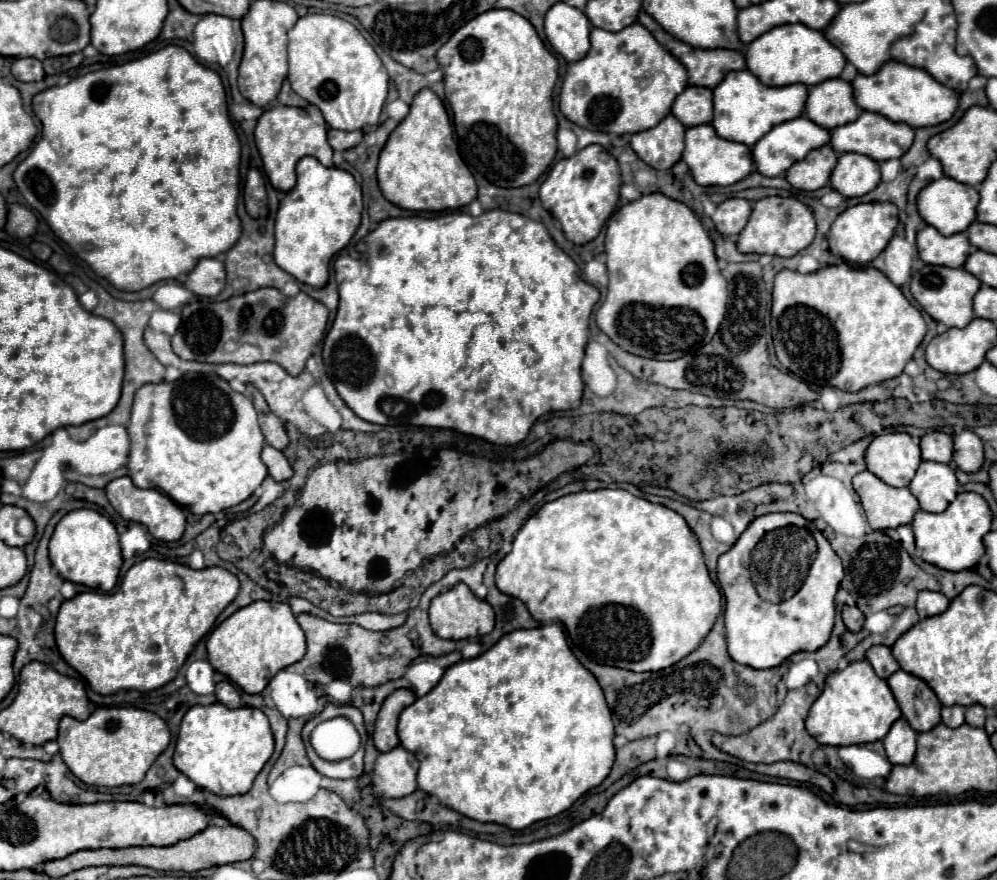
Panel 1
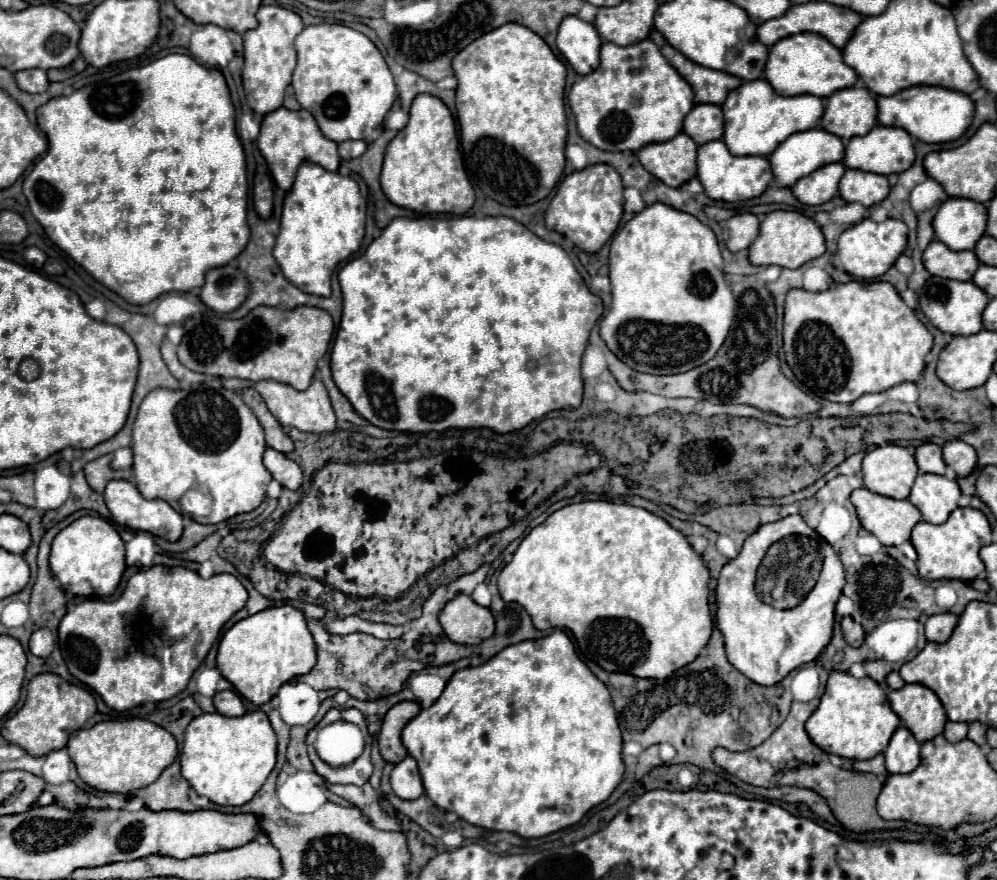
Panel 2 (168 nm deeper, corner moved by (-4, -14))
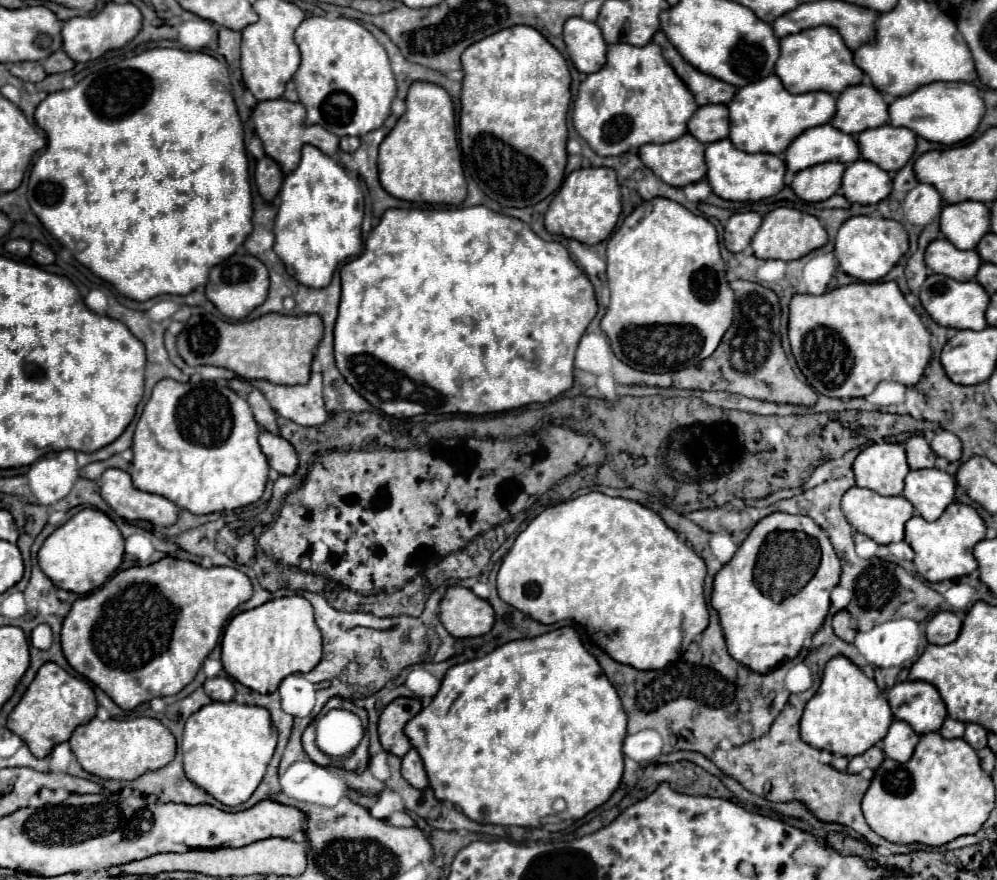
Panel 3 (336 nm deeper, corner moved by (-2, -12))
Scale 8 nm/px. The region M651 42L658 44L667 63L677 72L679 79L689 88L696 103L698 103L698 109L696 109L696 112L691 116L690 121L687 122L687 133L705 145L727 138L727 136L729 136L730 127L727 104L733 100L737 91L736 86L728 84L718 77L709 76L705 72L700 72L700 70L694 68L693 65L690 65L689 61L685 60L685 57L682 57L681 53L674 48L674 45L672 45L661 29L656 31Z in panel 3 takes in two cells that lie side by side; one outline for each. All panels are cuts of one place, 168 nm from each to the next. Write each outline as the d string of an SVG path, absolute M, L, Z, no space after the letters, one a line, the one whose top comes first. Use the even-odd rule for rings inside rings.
M661 29L656 31L651 42L658 44L667 63L692 92L698 107L713 103L727 105L733 100L737 91L736 86L718 77L700 72L690 65L689 61L685 60L685 57L682 57L681 53L674 48Z
M705 104L687 122L687 133L707 145L729 136L729 110L724 104Z

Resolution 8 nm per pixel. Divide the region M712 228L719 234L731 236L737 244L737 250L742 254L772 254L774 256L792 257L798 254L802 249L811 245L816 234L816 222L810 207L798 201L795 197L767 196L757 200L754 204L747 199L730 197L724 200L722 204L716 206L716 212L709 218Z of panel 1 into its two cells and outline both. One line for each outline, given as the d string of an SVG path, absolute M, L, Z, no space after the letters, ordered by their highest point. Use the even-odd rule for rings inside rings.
M729 196L722 204L716 206L716 212L709 218L709 222L714 222L711 226L719 234L736 238L736 235L746 227L752 207L753 203L747 199Z
M767 196L754 202L752 213L740 234L734 241L742 254L772 254L792 257L811 245L816 234L816 222L810 207L795 197Z

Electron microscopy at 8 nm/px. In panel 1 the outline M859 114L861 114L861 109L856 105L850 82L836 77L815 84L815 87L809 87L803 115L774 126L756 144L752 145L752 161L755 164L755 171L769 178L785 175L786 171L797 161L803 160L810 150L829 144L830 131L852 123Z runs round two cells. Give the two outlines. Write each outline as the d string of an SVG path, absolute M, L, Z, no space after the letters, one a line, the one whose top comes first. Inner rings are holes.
M836 77L809 87L803 115L825 131L852 123L859 114L850 82Z
M800 115L788 122L782 122L782 124L771 128L756 144L752 145L752 161L755 164L755 171L769 178L783 176L793 164L803 160L810 150L825 146L829 144L829 141L830 131L825 131L818 124L814 124L805 115Z

